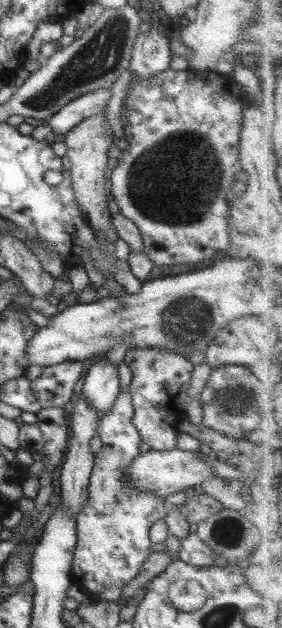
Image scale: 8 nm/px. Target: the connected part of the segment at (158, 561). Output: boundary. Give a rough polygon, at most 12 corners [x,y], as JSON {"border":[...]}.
{"border":[[152,552],[123,587],[119,600],[129,600],[146,582],[161,574],[169,553]]}

